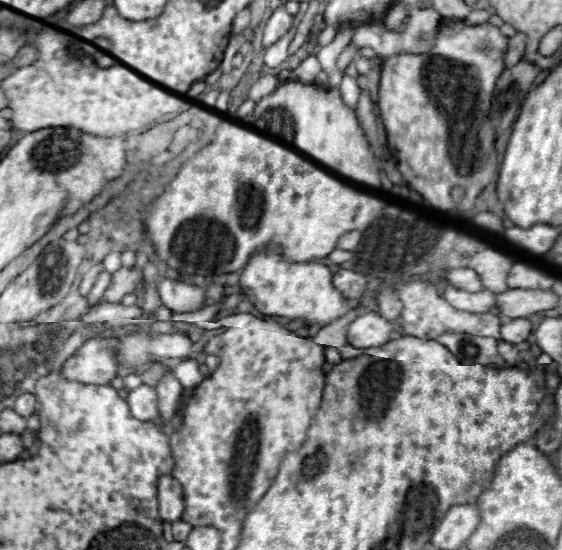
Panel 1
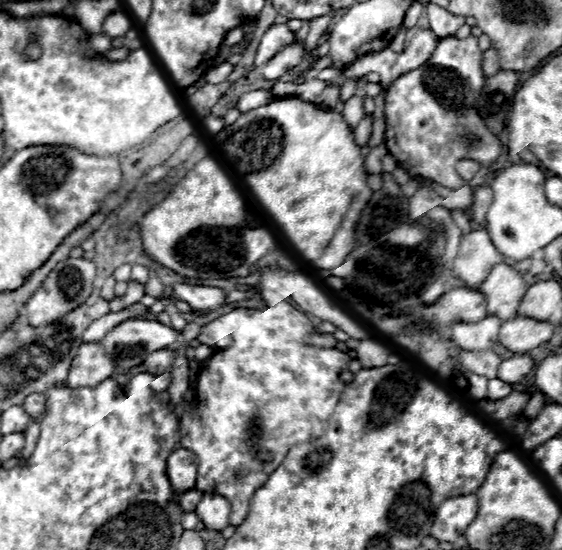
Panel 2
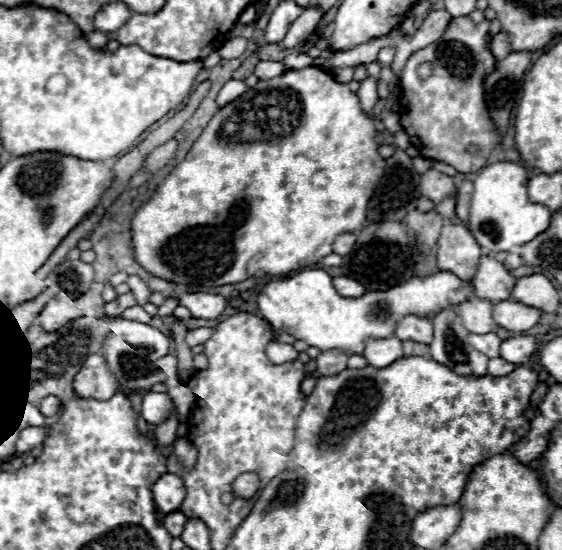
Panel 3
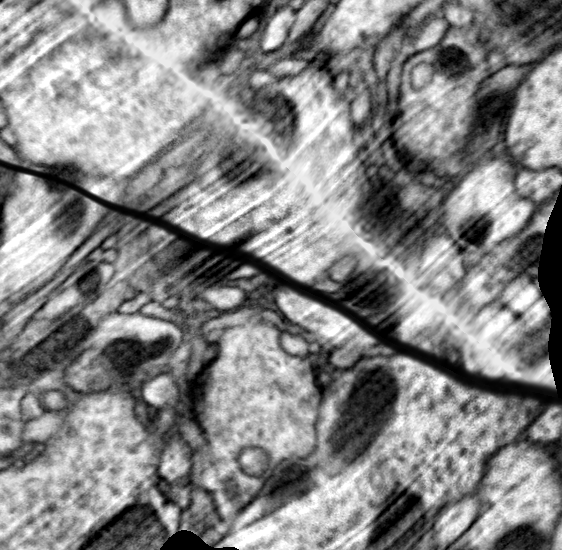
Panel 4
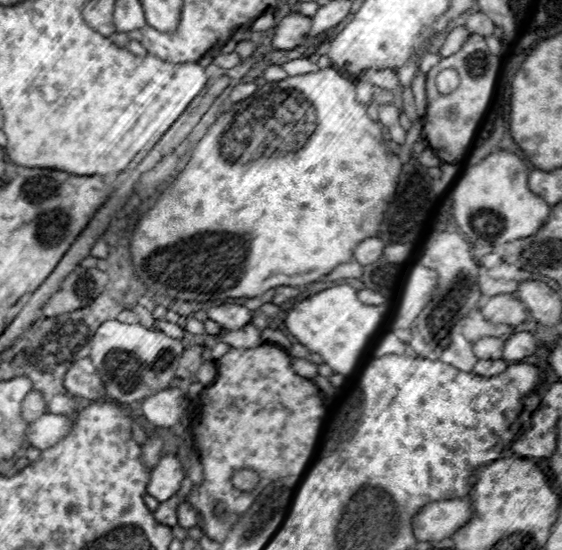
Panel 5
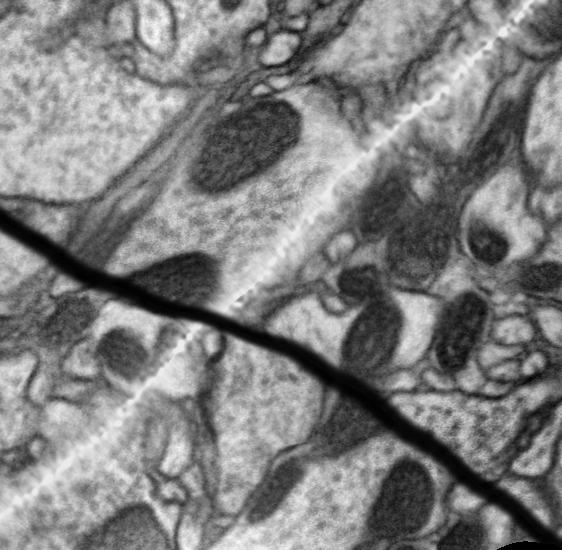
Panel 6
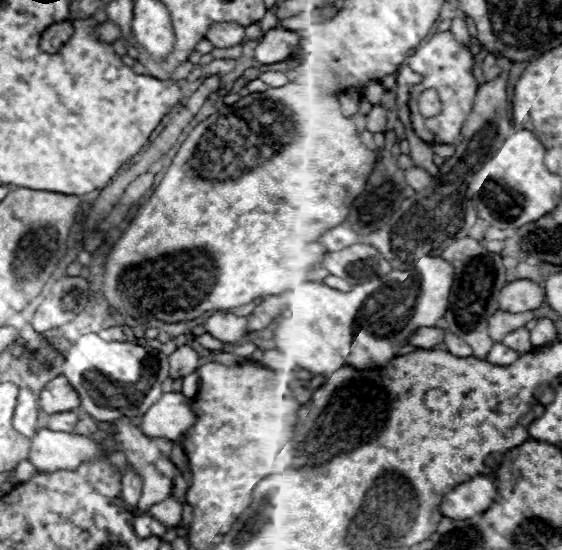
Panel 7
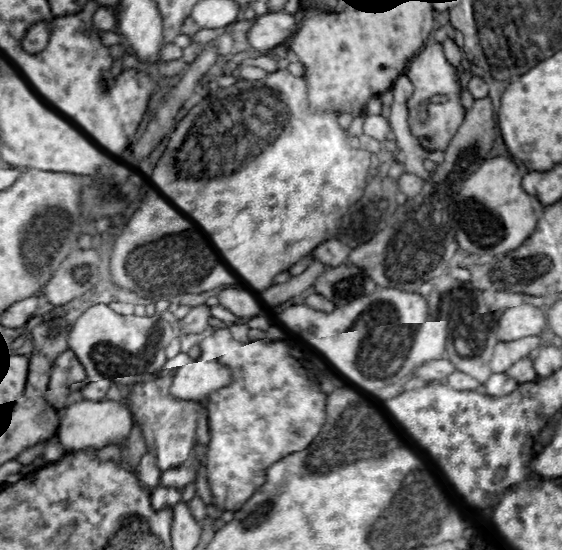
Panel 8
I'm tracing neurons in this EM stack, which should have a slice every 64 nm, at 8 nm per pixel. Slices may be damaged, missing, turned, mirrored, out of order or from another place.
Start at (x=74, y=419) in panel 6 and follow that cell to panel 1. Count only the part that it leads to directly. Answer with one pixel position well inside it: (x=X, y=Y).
(x=8, y=448)

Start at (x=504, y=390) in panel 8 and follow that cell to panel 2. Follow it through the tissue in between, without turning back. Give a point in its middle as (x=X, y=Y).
(x=499, y=390)

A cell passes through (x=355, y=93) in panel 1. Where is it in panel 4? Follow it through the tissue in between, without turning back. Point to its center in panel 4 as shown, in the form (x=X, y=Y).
(x=360, y=107)

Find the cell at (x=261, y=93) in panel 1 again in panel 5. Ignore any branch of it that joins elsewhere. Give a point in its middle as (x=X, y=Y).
(x=275, y=74)

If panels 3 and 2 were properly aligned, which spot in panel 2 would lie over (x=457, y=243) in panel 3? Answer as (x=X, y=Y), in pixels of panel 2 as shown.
(x=471, y=249)

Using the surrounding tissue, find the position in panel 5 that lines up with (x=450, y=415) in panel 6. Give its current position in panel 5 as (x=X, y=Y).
(x=443, y=387)

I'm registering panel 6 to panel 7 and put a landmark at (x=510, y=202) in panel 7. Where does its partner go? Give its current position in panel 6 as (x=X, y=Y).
(x=492, y=240)

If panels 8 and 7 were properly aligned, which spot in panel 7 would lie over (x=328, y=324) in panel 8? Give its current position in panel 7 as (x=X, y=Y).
(x=343, y=301)

